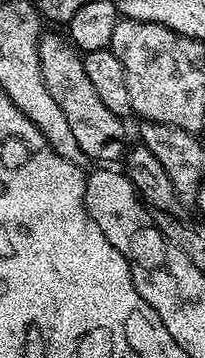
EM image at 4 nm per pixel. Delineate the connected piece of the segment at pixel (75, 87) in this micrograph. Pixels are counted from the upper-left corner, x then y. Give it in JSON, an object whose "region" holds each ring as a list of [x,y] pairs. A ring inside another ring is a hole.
{"region":[[[46,34],[37,39],[44,84],[53,100],[60,106],[60,111],[68,122],[68,128],[72,128],[72,133],[76,136],[80,148],[86,153],[87,159],[95,158],[98,164],[114,164],[114,161],[117,158],[119,161],[124,154],[123,119],[108,112],[98,93],[92,89],[92,84],[88,84],[88,76],[84,76],[82,54],[75,50],[63,35],[62,38],[58,34]]]}

